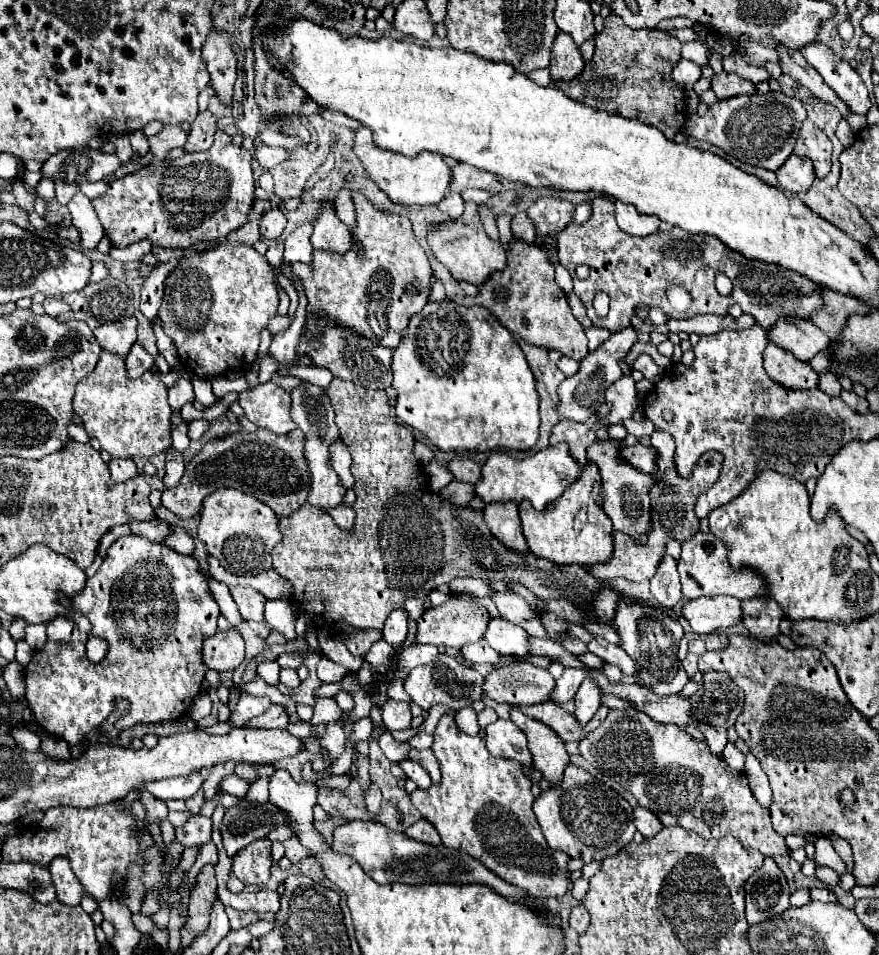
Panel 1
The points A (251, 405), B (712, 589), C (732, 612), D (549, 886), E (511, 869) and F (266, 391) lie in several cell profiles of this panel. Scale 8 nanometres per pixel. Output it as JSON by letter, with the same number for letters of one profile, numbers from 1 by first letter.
{"A":1,"B":2,"C":3,"D":4,"E":4,"F":1}

